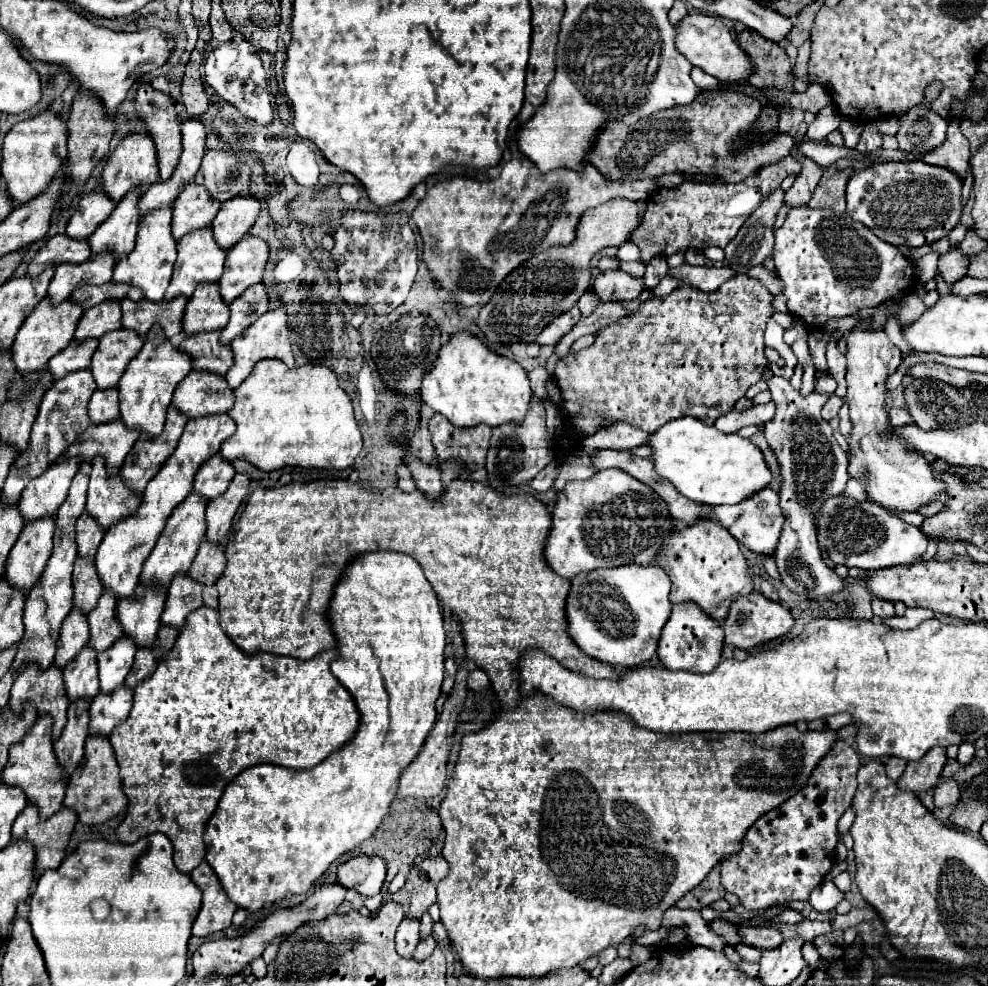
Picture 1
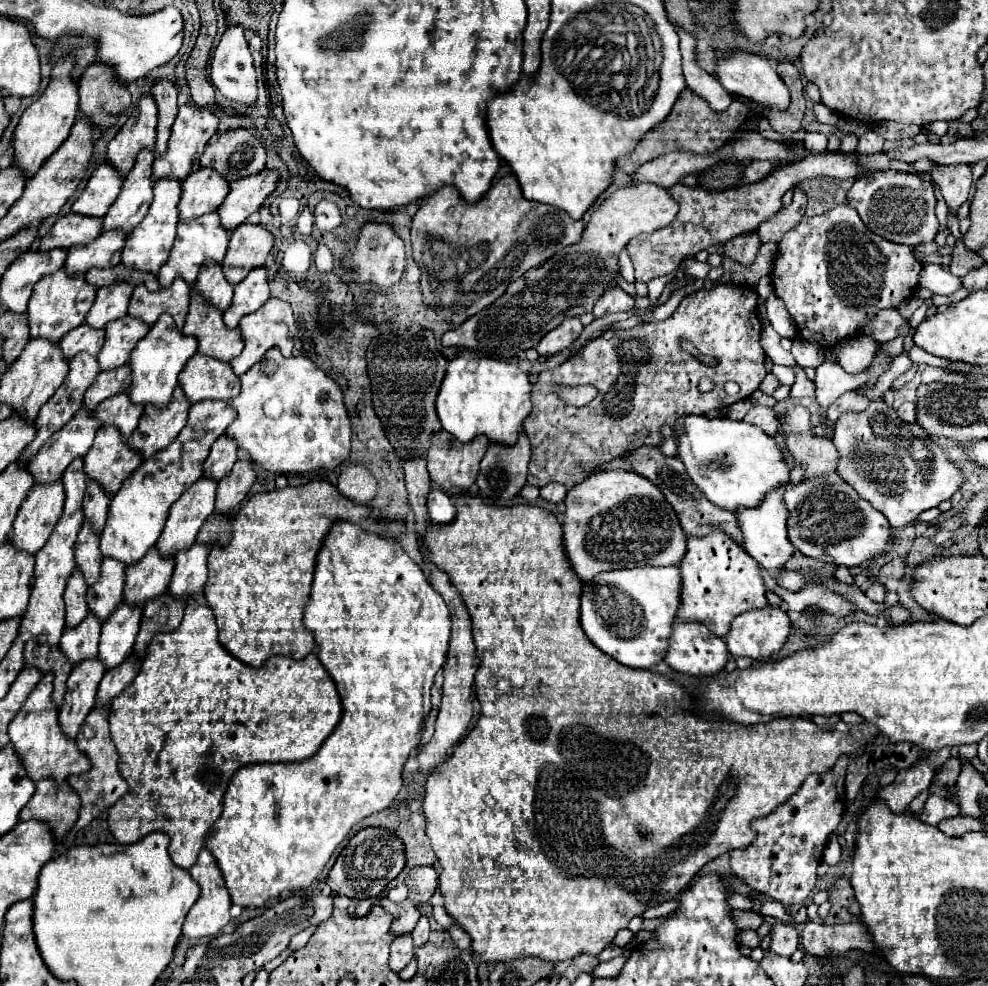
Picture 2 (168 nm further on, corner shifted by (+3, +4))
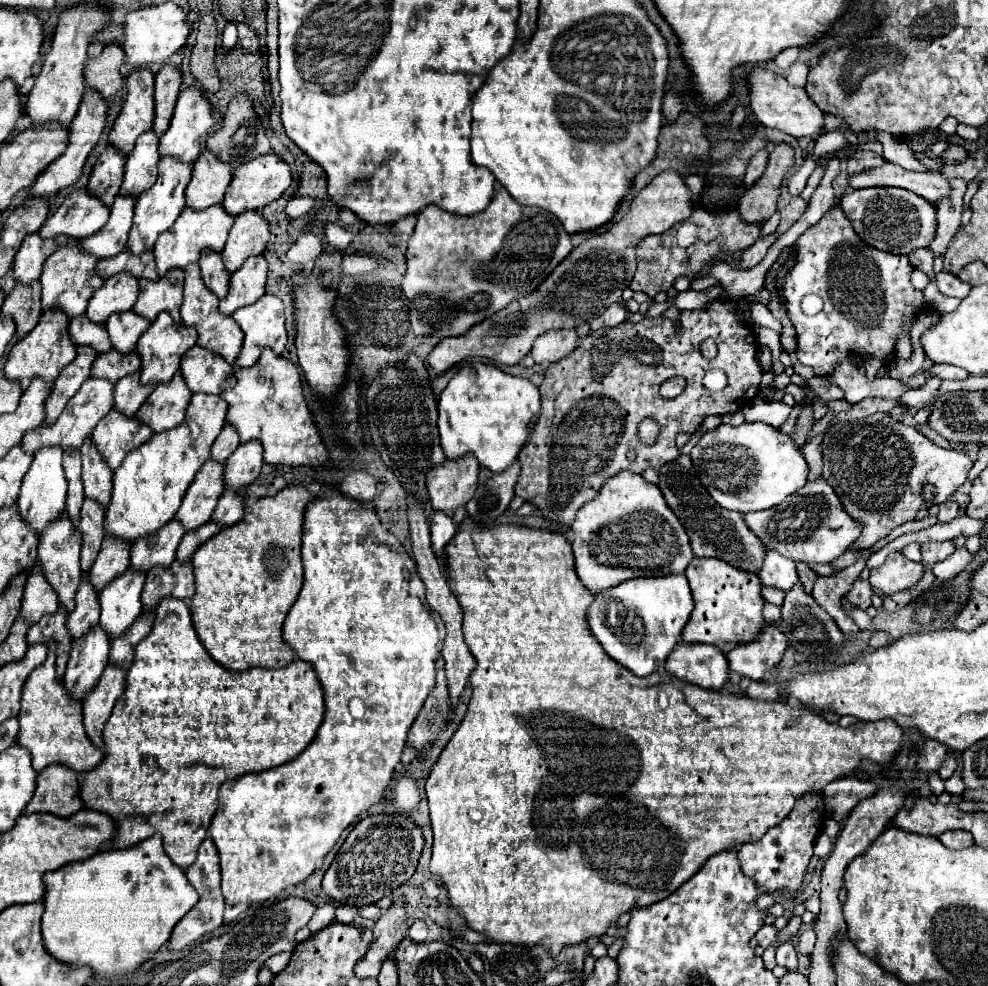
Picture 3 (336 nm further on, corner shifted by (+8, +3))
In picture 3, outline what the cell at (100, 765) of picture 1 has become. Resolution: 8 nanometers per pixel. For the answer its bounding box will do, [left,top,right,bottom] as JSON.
[82,668,126,752]

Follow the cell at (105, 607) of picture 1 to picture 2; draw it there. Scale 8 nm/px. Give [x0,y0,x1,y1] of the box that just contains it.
[87,559,125,621]

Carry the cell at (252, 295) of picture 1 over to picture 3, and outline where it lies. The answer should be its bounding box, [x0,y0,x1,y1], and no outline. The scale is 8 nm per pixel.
[220,256,268,316]

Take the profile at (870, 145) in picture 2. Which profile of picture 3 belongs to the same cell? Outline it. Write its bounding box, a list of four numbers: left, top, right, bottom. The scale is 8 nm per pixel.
[846,150,884,174]

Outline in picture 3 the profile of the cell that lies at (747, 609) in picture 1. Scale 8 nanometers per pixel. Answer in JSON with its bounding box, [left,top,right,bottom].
[726,624,788,680]

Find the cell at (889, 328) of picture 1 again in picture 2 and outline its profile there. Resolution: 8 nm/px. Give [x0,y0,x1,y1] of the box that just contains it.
[909,347,951,368]

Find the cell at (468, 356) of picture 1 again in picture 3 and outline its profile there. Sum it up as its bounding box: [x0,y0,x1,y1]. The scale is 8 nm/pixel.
[438,362,540,472]

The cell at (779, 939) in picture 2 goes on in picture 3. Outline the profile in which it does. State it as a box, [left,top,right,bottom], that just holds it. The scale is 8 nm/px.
[776,942,798,970]

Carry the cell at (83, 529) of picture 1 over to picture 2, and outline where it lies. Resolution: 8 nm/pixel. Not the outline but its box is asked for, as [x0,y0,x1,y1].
[83,479,111,533]

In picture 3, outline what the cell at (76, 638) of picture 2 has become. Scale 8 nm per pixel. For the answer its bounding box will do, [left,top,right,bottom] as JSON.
[66,576,100,640]

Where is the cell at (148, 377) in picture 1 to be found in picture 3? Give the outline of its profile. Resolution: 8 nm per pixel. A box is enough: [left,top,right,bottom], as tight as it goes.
[136,312,196,386]

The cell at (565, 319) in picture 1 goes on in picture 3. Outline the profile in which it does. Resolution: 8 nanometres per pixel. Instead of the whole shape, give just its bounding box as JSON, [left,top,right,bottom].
[530,330,578,364]

